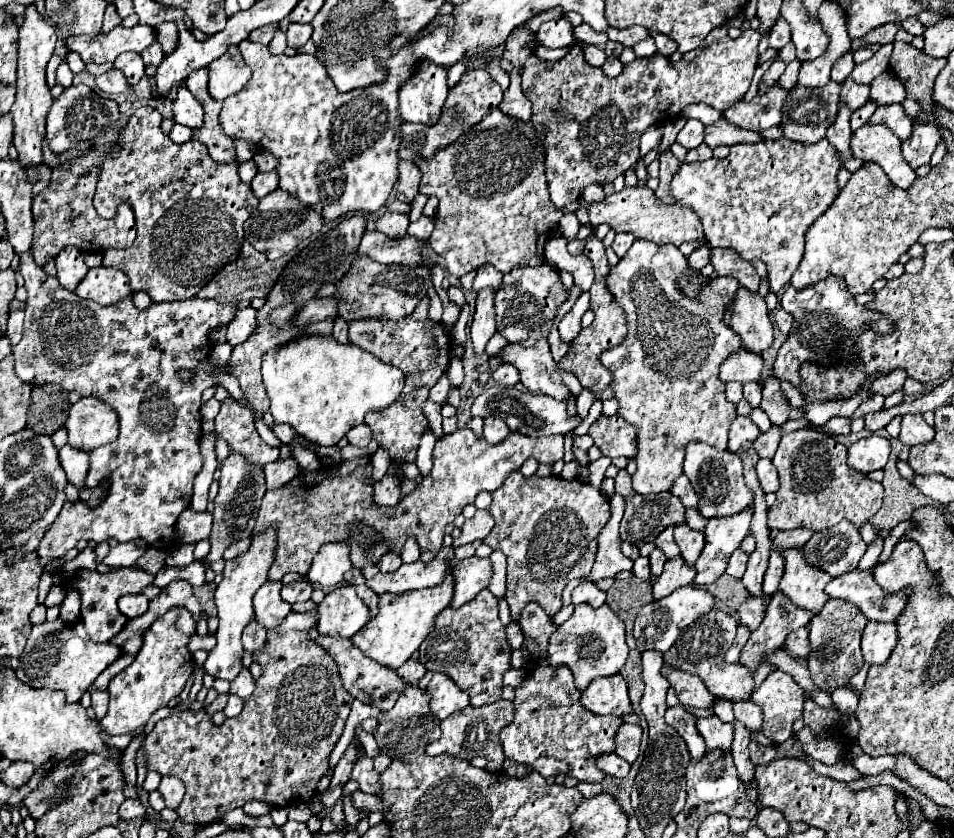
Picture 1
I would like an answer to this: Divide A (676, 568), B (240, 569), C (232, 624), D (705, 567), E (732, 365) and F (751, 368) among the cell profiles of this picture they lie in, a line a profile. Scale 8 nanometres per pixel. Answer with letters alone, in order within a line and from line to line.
A
B C
D
E F

